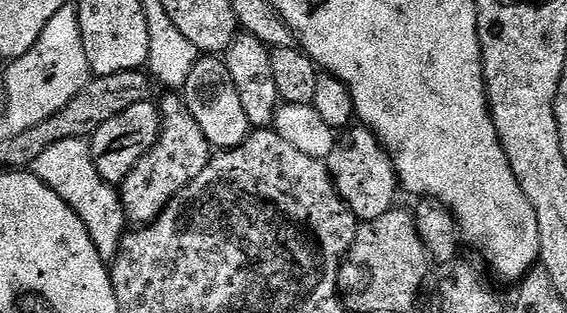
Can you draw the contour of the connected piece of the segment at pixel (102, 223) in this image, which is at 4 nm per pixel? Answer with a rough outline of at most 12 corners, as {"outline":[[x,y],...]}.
{"outline":[[89,139],[33,163],[112,264],[127,234],[120,190],[99,177]]}

